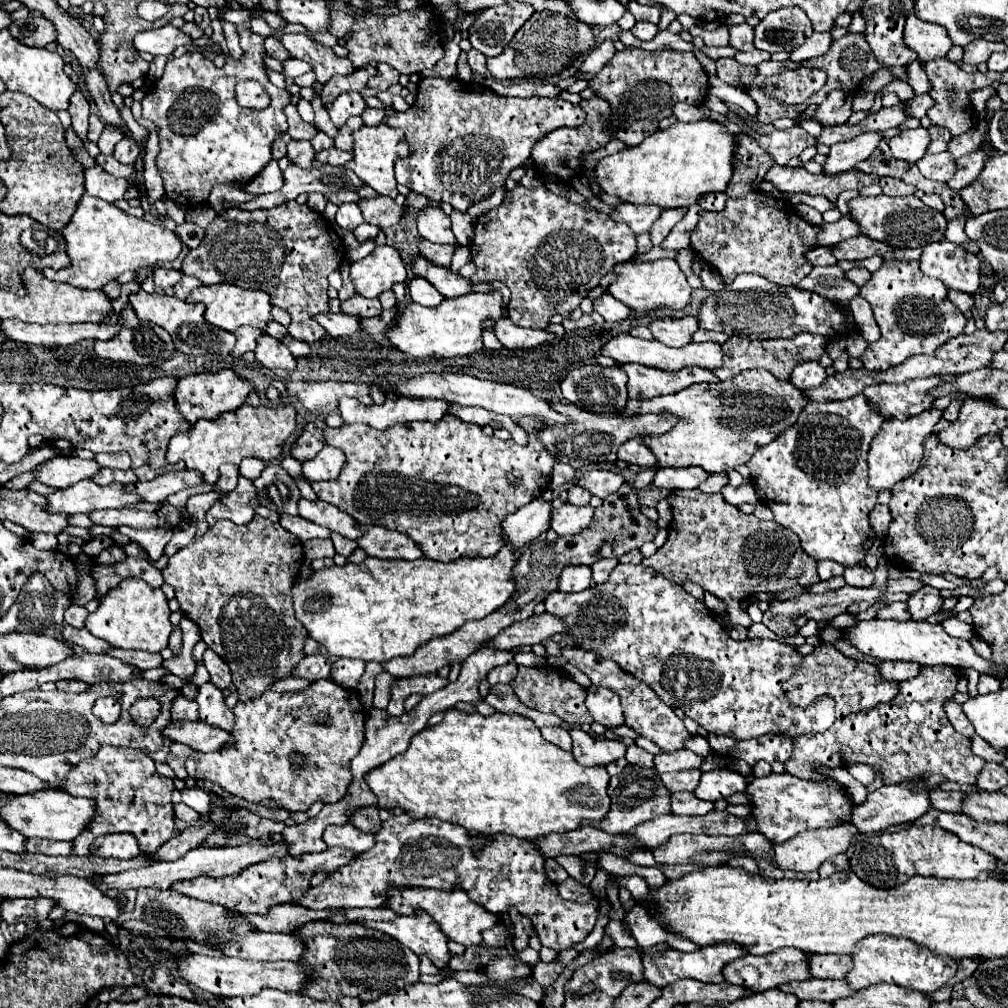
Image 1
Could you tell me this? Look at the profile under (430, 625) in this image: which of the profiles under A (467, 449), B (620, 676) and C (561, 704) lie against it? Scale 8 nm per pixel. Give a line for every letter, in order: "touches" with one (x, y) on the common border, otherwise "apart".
A: touches (464, 557)
B: apart
C: apart

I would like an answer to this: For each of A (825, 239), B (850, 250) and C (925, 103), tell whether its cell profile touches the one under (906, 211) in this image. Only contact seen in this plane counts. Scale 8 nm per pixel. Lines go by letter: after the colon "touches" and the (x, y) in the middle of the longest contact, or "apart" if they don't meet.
A: touches (856, 221)
B: touches (877, 239)
C: apart

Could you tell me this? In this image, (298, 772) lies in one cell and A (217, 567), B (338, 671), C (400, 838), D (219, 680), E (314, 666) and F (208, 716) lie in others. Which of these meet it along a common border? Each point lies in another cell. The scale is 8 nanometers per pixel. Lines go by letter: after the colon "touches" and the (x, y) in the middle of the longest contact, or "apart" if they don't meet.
A: touches (255, 698)
B: touches (341, 684)
C: apart
D: apart
E: touches (321, 678)
F: touches (235, 720)

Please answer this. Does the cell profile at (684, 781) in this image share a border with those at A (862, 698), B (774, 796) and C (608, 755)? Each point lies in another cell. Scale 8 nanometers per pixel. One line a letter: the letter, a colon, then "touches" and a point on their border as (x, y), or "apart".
A: apart
B: apart
C: apart

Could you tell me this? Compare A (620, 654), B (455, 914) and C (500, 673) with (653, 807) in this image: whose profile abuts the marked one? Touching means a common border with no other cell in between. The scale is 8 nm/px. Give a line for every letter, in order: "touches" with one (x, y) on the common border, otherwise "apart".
A: apart
B: apart
C: apart

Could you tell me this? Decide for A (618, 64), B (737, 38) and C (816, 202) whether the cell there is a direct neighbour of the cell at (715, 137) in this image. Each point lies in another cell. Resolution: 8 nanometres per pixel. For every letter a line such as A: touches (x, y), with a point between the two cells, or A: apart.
A: touches (644, 139)
B: apart
C: apart

